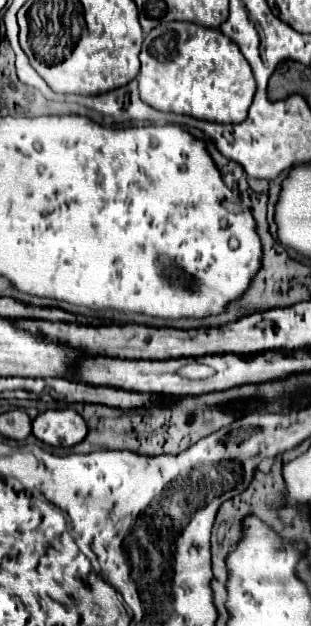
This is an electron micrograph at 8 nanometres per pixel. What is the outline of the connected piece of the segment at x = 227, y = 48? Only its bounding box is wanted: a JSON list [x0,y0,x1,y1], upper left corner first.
[140,22,256,124]

